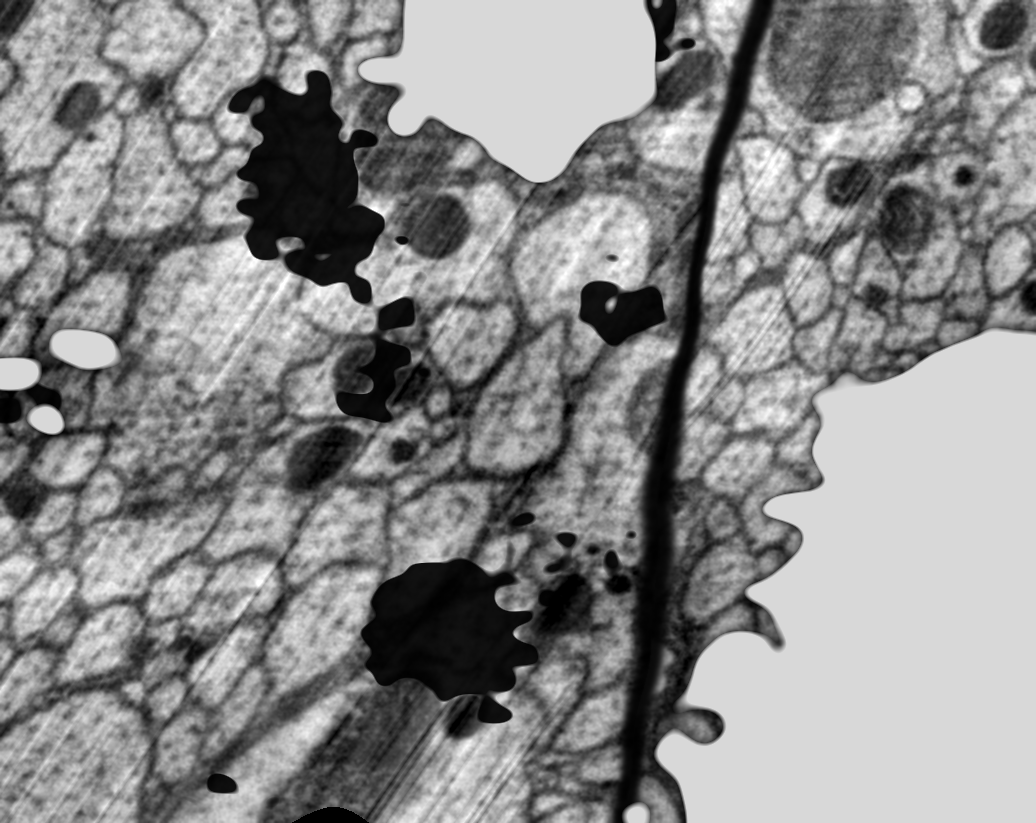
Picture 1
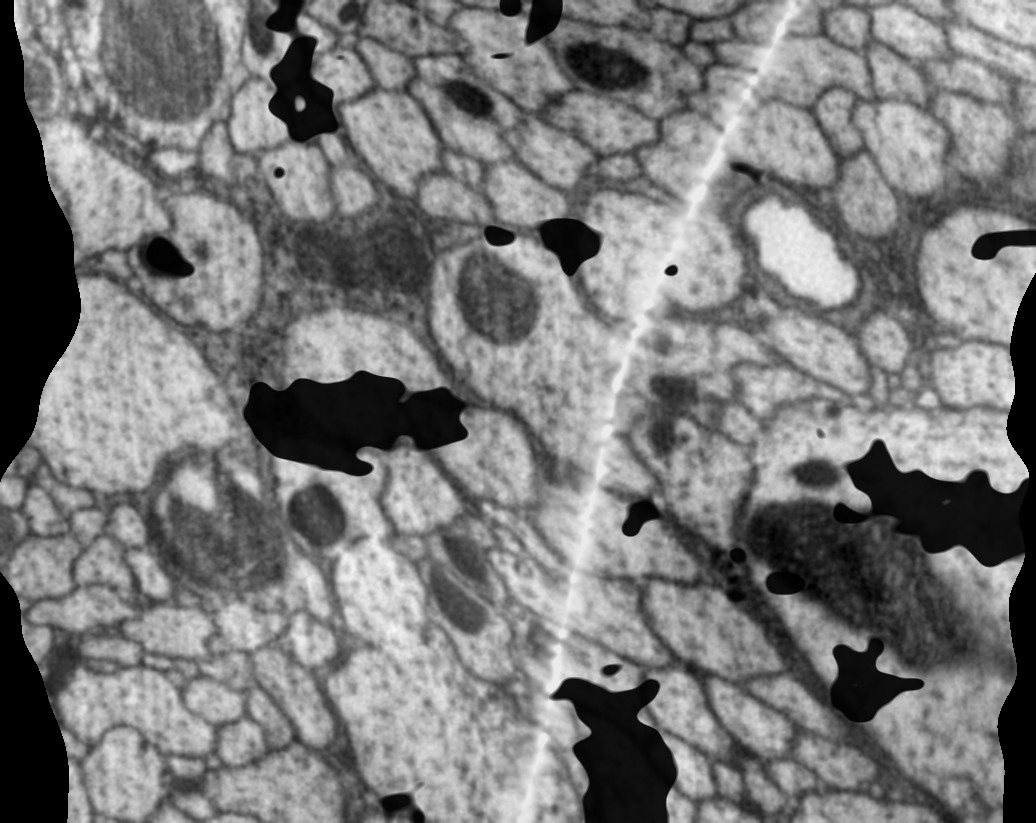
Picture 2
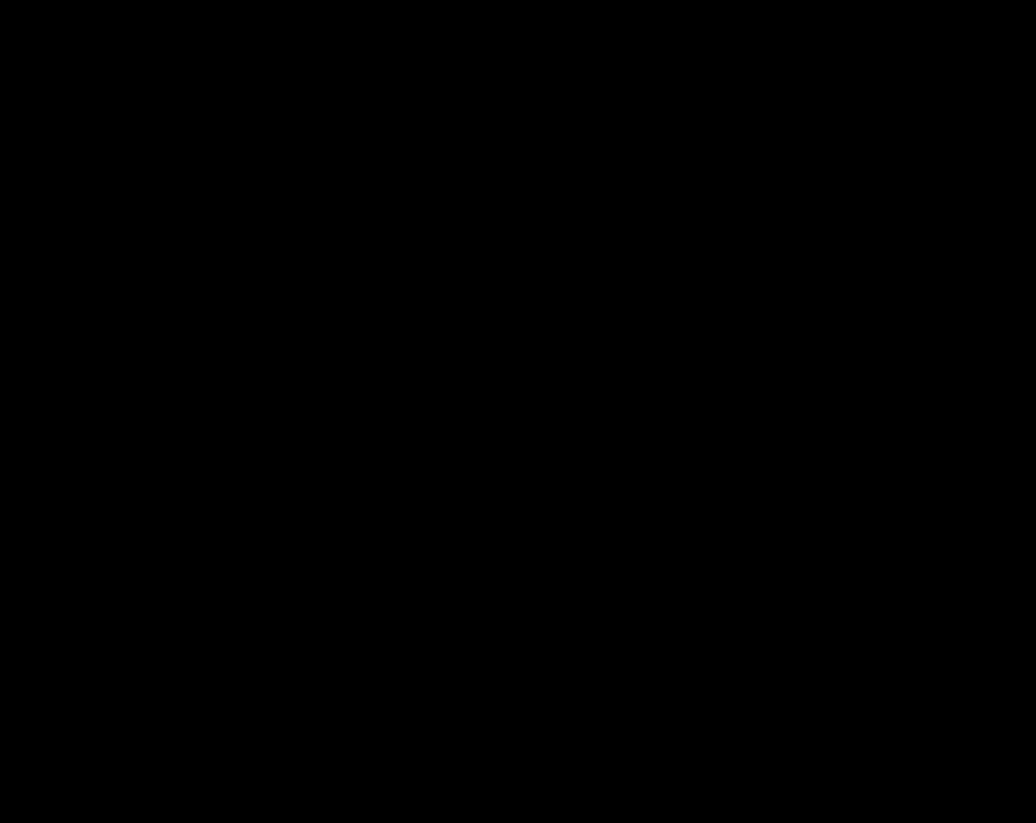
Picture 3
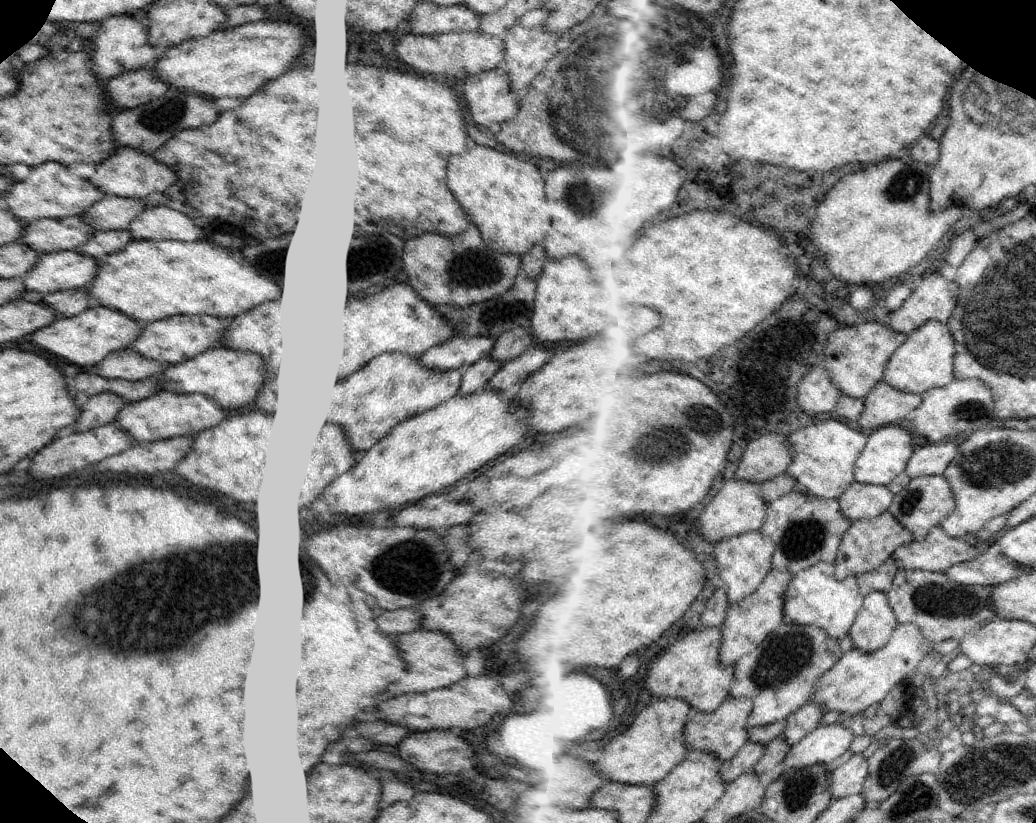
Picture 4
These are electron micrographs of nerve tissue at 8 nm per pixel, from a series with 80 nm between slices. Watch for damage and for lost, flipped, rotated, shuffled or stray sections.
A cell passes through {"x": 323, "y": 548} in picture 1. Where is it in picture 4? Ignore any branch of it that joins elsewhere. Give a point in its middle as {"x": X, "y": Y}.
{"x": 378, "y": 398}

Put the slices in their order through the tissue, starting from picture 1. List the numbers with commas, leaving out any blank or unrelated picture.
1, 2, 4

